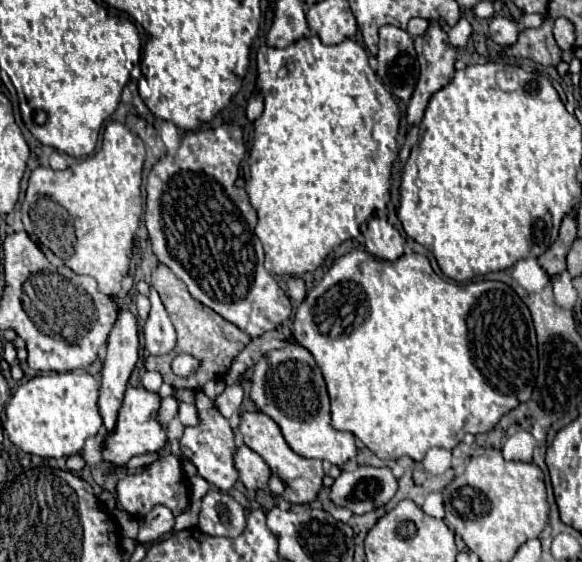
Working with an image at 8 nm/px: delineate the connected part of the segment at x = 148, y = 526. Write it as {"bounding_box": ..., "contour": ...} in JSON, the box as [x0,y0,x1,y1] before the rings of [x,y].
{"bounding_box":[137,506,175,544],"contour":[[[155,506],[145,518],[141,518],[137,542],[151,544],[159,540],[163,534],[169,534],[173,530],[173,524],[175,524],[175,516],[171,514],[171,510],[167,506]]]}

